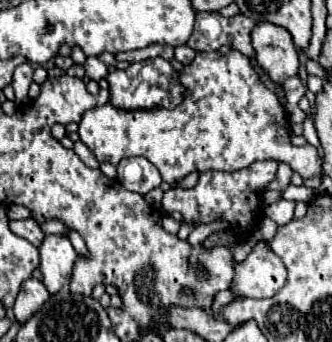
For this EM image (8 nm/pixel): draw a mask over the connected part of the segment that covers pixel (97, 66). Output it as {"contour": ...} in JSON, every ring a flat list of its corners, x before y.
{"contour":[[88,57,84,69,86,69,86,75,90,79,94,79,94,81,100,81,100,79,104,79,108,75,108,67,100,59,96,59,96,57]]}

